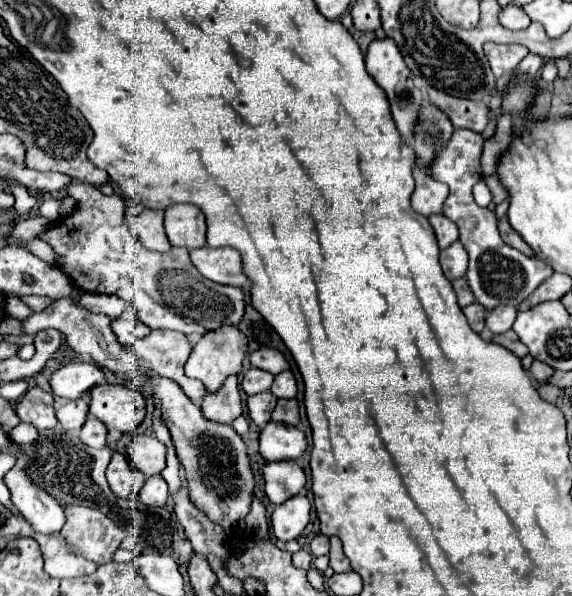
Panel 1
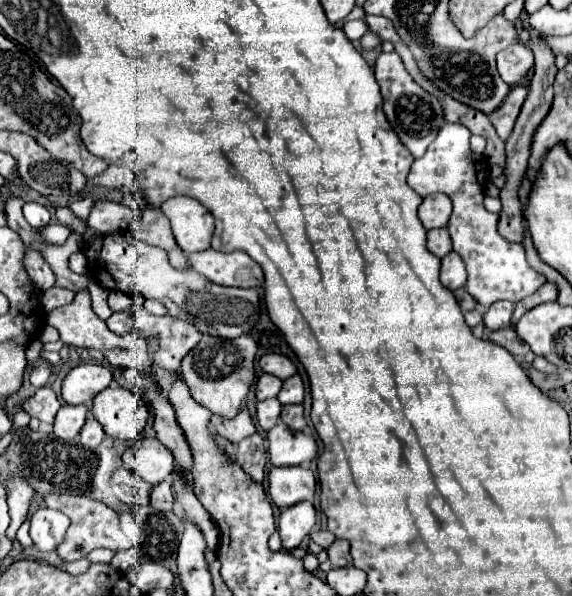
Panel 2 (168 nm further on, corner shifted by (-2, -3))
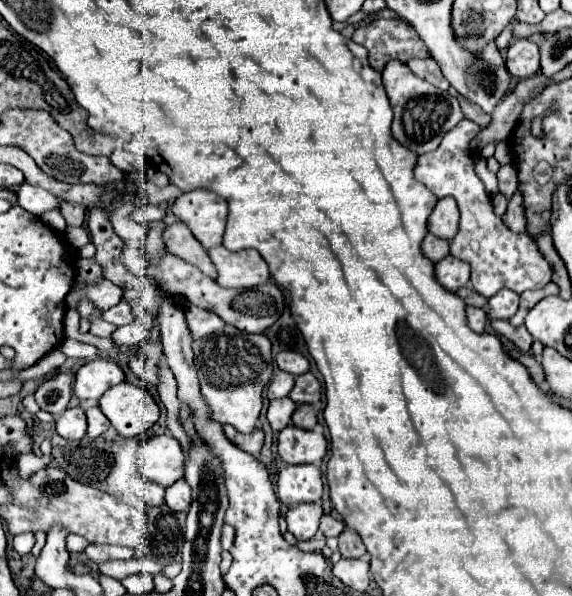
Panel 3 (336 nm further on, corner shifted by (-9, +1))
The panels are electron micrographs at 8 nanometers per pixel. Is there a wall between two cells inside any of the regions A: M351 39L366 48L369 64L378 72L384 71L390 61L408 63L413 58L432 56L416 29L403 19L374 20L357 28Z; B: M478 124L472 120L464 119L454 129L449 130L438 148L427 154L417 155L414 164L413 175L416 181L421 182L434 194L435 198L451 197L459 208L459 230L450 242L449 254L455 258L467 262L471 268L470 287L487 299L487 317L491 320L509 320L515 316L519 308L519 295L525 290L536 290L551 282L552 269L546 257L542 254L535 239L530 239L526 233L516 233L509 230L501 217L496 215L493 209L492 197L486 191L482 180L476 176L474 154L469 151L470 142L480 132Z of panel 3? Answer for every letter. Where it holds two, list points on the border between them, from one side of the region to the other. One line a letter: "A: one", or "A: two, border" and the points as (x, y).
A: one
B: two, border (519, 294), (508, 287), (502, 287), (487, 299)

